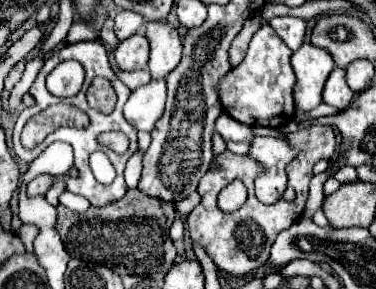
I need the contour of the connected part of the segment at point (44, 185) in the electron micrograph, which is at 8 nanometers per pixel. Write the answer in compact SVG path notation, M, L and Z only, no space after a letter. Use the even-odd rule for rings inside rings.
M43 173L43 175L37 175L37 179L33 179L29 185L27 185L27 193L33 197L33 195L45 195L49 191L53 183L53 177Z

